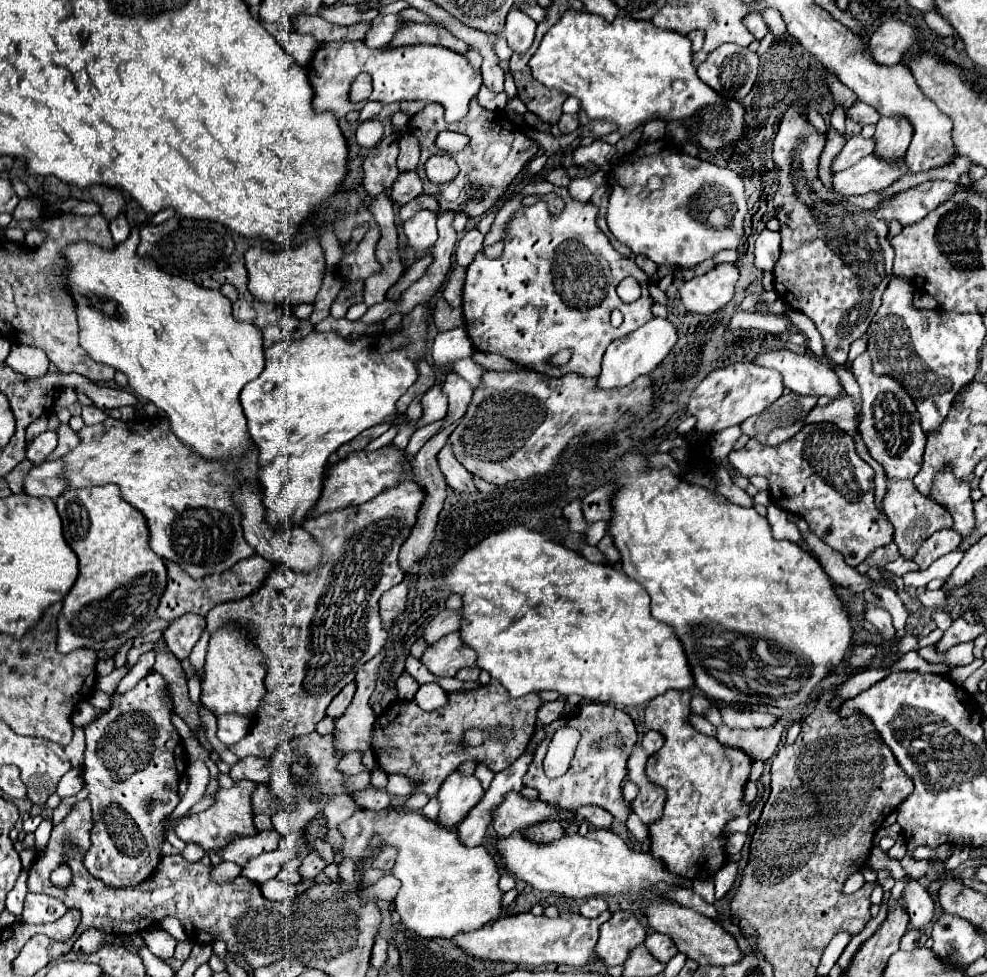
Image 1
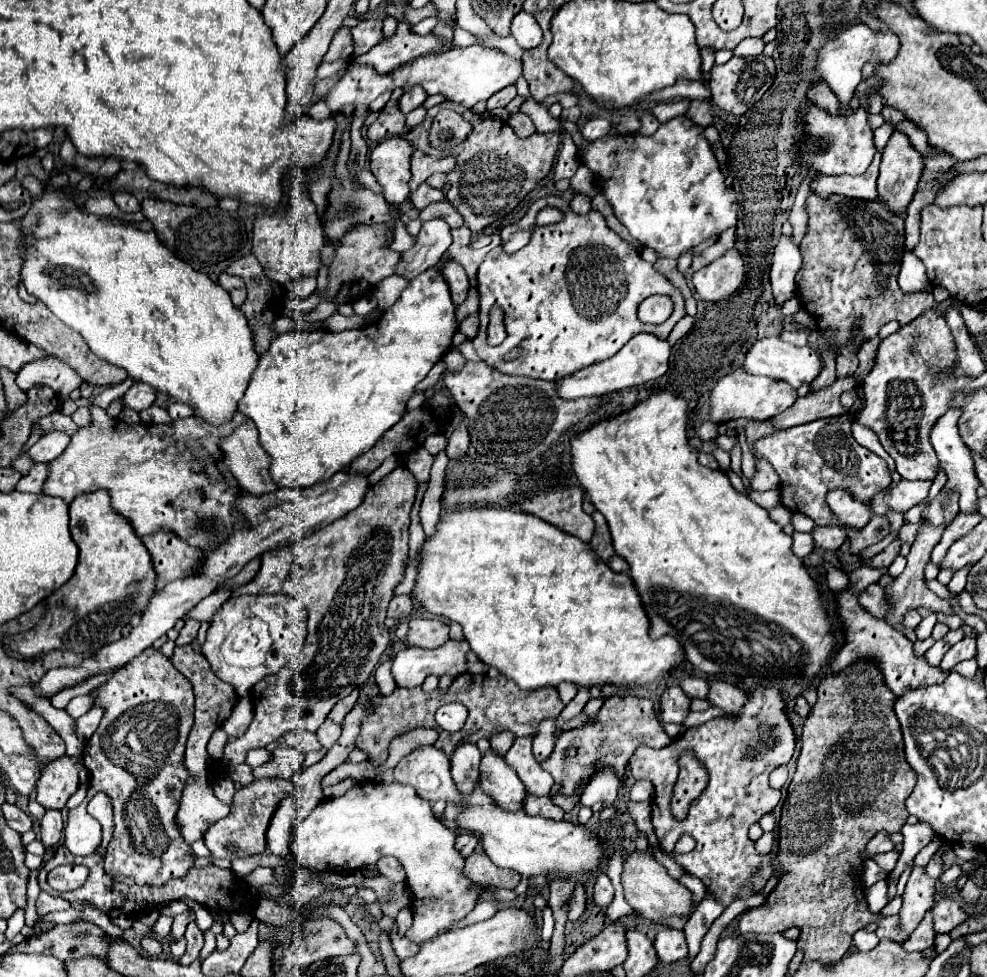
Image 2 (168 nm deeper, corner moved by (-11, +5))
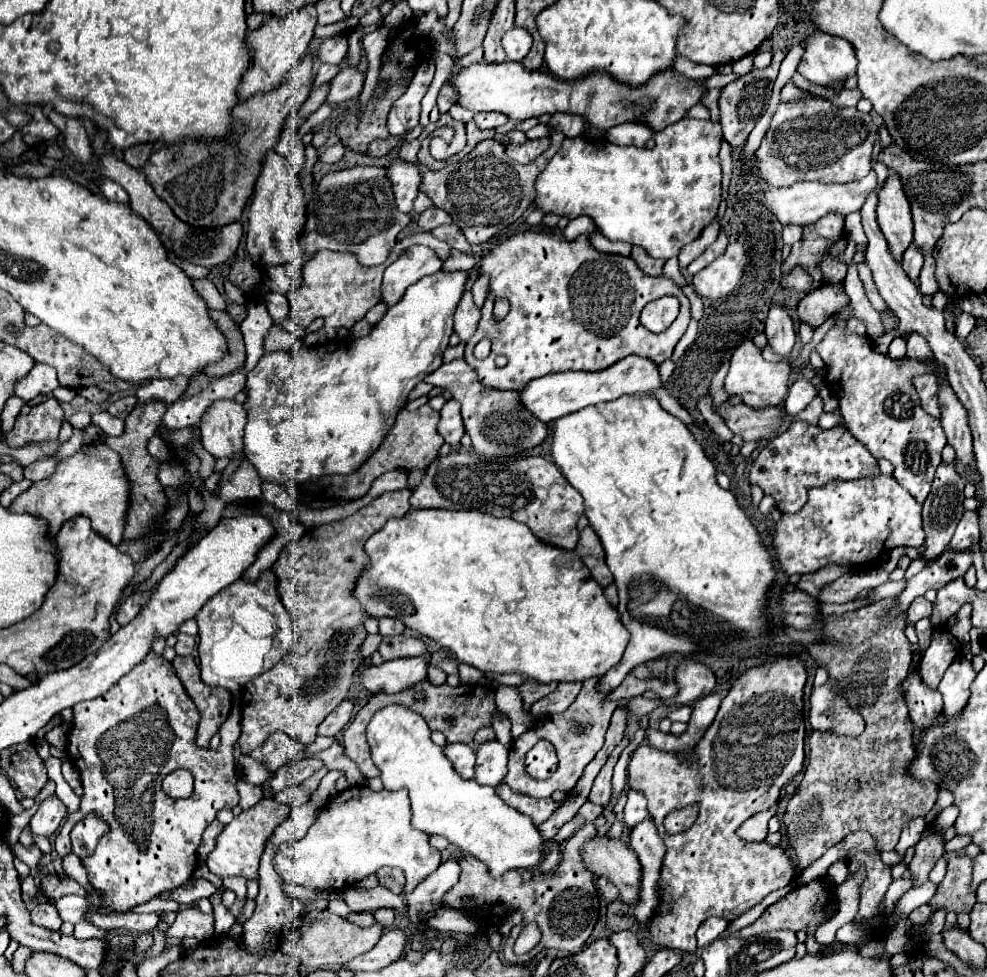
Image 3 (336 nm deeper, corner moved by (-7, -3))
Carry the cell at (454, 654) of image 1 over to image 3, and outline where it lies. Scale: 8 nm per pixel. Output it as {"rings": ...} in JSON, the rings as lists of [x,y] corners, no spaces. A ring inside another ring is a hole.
{"rings":[[[400,658],[384,662],[382,666],[370,666],[362,674],[362,686],[370,692],[398,694],[414,688],[428,678],[426,658]]]}

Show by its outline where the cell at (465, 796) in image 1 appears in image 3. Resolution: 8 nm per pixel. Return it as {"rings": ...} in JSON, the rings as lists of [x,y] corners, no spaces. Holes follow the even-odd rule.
{"rings":[[[446,744],[446,750],[444,754],[450,758],[454,770],[464,778],[464,780],[470,780],[474,778],[474,762],[476,762],[476,754],[470,746],[464,746],[464,744]]]}

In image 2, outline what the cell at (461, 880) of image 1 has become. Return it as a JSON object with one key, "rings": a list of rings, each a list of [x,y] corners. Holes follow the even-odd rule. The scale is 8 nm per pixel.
{"rings":[[[358,782],[354,784],[344,796],[322,800],[308,818],[302,820],[300,830],[292,842],[292,854],[300,866],[310,868],[314,872],[338,870],[338,872],[354,872],[362,870],[384,856],[394,856],[404,866],[406,884],[414,896],[412,900],[412,914],[414,924],[406,932],[406,936],[416,942],[428,942],[434,936],[448,932],[454,922],[464,918],[478,902],[480,888],[464,878],[464,858],[460,852],[454,850],[454,832],[448,830],[440,820],[432,816],[430,804],[416,796],[412,786],[406,784],[382,784],[382,782]]]}

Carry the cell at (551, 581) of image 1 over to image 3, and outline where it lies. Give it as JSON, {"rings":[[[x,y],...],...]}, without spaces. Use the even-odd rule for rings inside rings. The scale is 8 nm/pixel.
{"rings":[[[412,510],[408,512],[408,516],[402,516],[400,520],[388,520],[386,526],[366,542],[366,552],[370,556],[370,568],[360,576],[358,586],[356,586],[356,596],[364,604],[366,612],[376,618],[390,616],[390,618],[402,620],[408,628],[416,630],[422,636],[436,640],[444,650],[450,650],[452,654],[456,654],[460,662],[470,664],[482,672],[492,672],[492,674],[514,674],[516,672],[524,680],[536,680],[542,684],[584,682],[590,678],[600,678],[610,668],[614,668],[622,660],[624,650],[630,642],[630,634],[626,626],[622,624],[618,610],[606,600],[602,586],[592,578],[586,564],[580,562],[578,552],[558,548],[554,544],[550,546],[548,542],[538,540],[526,524],[516,522],[512,518],[494,518],[490,514],[482,514],[476,510],[462,510],[462,512]]]}

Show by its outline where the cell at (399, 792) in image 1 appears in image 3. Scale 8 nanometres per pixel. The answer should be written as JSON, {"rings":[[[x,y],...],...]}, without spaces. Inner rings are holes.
{"rings":[[[392,704],[374,714],[368,724],[368,744],[372,760],[380,768],[386,790],[406,788],[412,804],[412,826],[426,834],[440,834],[460,850],[484,862],[490,876],[502,876],[508,870],[530,870],[544,860],[546,840],[532,820],[500,800],[492,788],[478,786],[474,780],[462,780],[442,746],[430,740],[430,728],[424,718],[404,706]]]}

